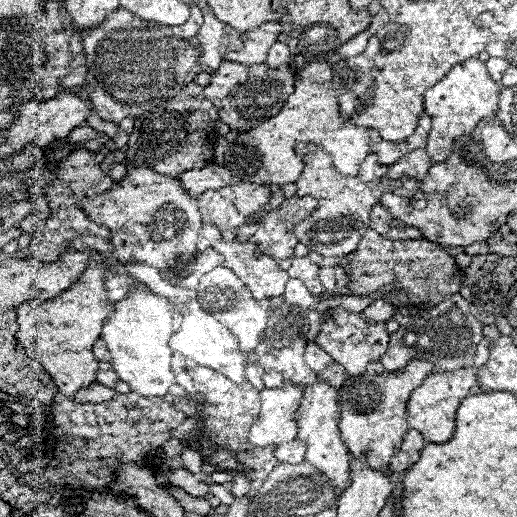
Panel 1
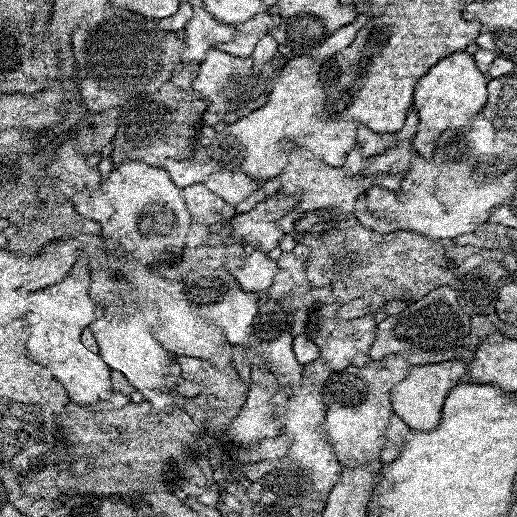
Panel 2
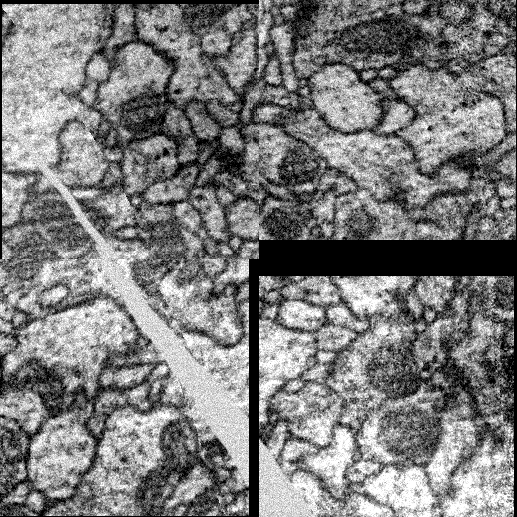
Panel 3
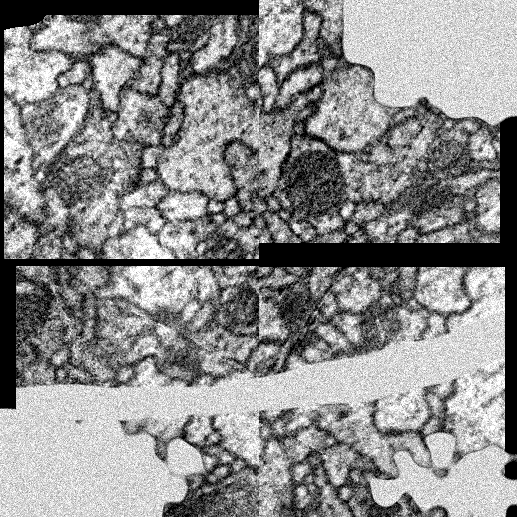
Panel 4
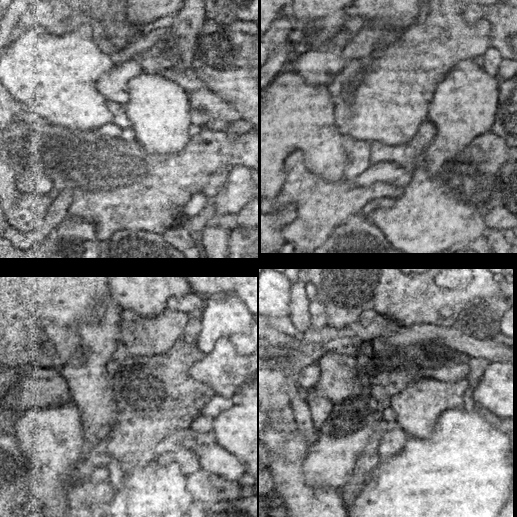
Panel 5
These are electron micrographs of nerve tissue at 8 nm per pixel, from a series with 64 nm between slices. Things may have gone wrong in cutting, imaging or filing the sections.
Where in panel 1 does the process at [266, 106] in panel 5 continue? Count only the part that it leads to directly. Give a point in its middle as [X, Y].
[269, 155]

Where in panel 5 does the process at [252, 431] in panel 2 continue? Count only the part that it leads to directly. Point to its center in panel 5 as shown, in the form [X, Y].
[240, 186]

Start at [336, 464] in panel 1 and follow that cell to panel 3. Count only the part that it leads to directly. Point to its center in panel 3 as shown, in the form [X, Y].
[159, 21]

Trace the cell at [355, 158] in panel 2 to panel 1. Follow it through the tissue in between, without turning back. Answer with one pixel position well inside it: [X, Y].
[371, 170]

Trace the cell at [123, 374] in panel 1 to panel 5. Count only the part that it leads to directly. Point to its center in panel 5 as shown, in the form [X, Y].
[161, 111]

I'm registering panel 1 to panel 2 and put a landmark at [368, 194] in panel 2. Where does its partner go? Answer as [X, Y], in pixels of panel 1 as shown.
[380, 203]

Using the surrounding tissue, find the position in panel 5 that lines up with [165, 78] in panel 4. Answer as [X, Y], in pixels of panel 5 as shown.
[270, 60]

